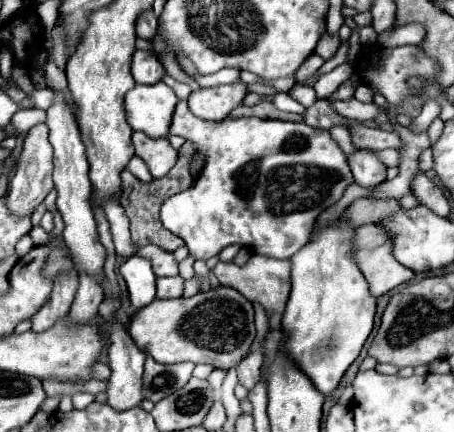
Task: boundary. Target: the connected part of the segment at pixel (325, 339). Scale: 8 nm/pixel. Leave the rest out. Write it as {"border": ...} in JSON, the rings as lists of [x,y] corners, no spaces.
{"border":[[[337,217],[331,225],[313,229],[307,245],[303,245],[303,249],[299,249],[291,257],[293,289],[287,301],[287,309],[283,313],[283,331],[285,331],[283,349],[291,359],[295,359],[297,365],[301,365],[301,371],[309,375],[313,385],[323,395],[329,395],[339,385],[347,367],[359,357],[359,351],[373,329],[377,311],[377,299],[369,293],[369,283],[353,259],[353,237],[355,229],[349,225],[349,221]]]}

